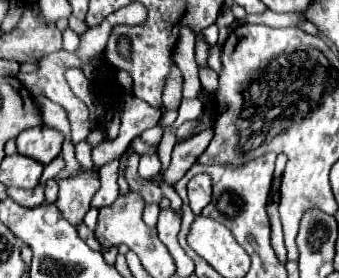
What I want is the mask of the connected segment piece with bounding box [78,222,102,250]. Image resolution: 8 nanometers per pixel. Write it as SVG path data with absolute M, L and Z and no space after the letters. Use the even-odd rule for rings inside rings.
M80 222L80 226L78 226L78 234L80 234L80 238L82 238L90 248L94 248L94 250L102 250L100 244L96 242L96 238L94 238L94 232L92 232L84 222Z

